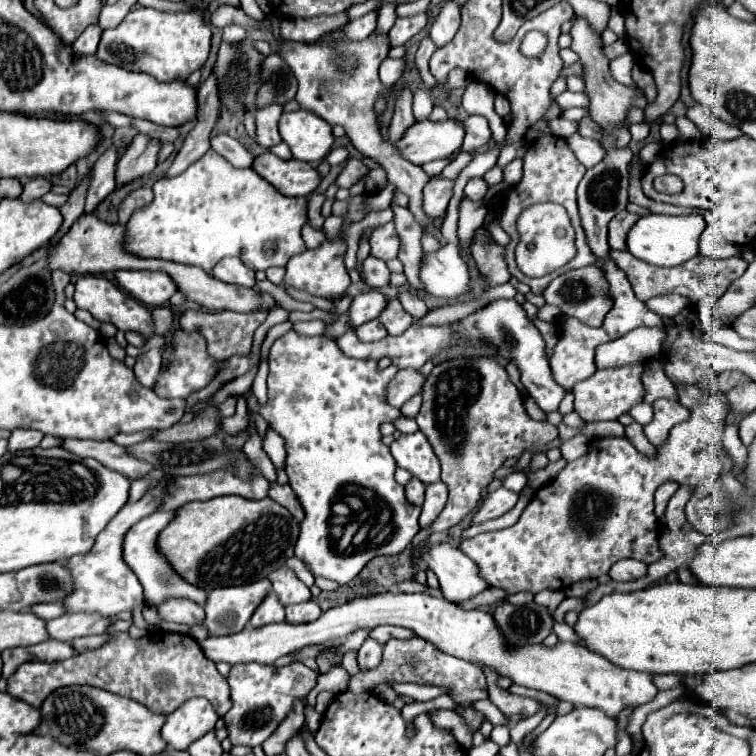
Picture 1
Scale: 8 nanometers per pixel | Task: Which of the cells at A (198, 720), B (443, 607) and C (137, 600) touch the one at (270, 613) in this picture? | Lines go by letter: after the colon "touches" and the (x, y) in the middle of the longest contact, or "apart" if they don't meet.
A: apart
B: touches (265, 624)
C: apart

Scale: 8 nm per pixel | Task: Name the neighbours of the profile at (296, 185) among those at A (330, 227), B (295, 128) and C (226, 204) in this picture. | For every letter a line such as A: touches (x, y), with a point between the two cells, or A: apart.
A: apart
B: touches (301, 160)
C: touches (273, 186)

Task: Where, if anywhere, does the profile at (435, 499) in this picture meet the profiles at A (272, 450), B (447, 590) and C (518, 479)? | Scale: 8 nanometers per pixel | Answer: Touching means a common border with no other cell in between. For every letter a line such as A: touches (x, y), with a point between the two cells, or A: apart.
A: apart
B: apart
C: apart

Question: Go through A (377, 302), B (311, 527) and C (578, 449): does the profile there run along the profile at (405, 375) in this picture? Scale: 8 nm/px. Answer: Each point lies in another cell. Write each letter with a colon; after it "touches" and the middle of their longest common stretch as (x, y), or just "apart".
A: apart
B: touches (385, 392)
C: apart

